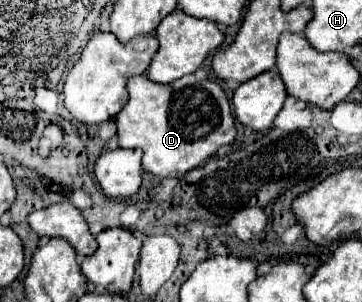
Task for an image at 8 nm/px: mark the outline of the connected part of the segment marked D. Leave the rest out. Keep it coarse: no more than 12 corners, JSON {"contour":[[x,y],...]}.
{"contour":[[127,80],[119,148],[183,178],[235,138],[219,84]]}

